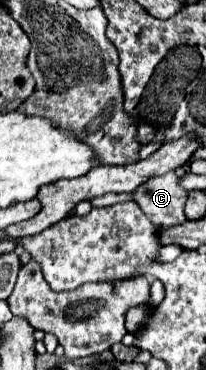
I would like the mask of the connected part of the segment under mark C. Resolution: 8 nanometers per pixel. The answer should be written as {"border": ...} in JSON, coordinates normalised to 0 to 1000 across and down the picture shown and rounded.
{"border":[[[811,462],[791,473],[723,478],[646,516],[646,543],[762,614],[840,614],[908,597],[888,570],[908,516],[869,500],[869,489],[879,484],[850,462]]]}

